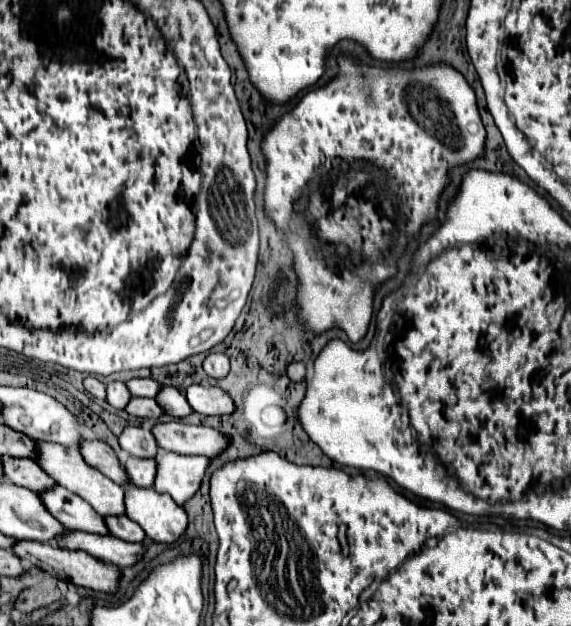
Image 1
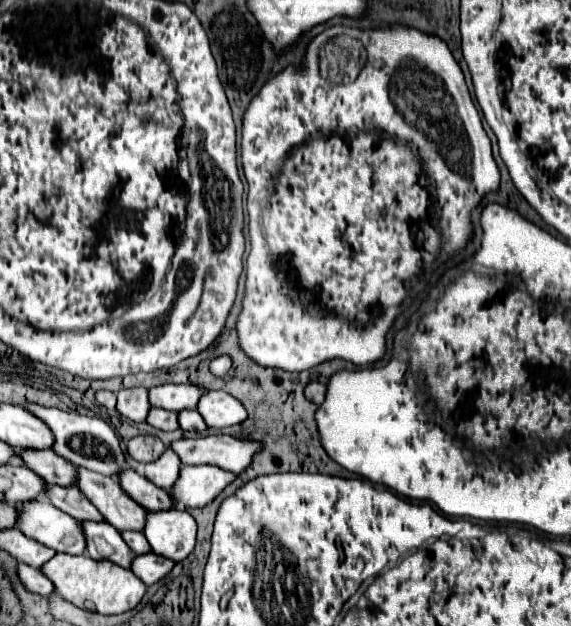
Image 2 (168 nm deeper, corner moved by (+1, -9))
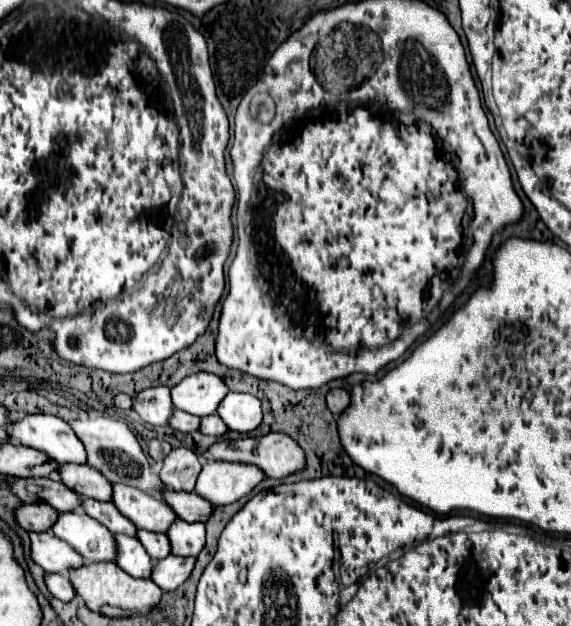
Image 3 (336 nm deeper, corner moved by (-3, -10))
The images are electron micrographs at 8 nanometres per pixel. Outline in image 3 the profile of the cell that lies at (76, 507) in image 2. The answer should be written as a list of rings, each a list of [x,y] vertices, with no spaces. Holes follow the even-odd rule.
[[[85,497],[83,509],[85,509],[87,515],[101,521],[111,533],[123,533],[123,535],[129,535],[129,537],[137,535],[135,523],[129,521],[125,515],[121,515],[117,511],[117,507],[113,507],[113,503],[101,503],[101,501],[93,501],[93,499]]]

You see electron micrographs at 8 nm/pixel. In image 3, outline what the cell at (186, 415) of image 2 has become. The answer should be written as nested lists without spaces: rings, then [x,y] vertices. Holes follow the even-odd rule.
[[[209,415],[209,417],[203,417],[199,431],[205,433],[205,435],[221,437],[221,435],[225,435],[229,429],[227,429],[227,425],[219,419],[219,415]]]

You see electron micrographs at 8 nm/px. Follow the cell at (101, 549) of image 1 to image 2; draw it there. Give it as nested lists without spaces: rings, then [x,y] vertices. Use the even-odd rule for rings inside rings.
[[[147,552],[141,556],[133,556],[131,562],[131,572],[145,584],[153,584],[157,580],[161,580],[171,568],[173,568],[173,560],[159,556],[155,552]]]

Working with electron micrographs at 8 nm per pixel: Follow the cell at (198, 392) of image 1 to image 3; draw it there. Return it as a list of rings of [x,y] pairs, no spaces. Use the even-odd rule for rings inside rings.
[[[229,393],[219,409],[217,415],[225,421],[225,425],[231,431],[237,433],[249,433],[257,429],[263,421],[263,411],[261,411],[261,401],[249,393]]]

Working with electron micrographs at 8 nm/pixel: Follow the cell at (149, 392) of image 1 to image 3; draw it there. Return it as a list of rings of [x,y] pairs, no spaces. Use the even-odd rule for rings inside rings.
[[[193,373],[171,389],[173,405],[185,413],[205,417],[217,413],[217,405],[229,393],[221,377],[213,373]]]

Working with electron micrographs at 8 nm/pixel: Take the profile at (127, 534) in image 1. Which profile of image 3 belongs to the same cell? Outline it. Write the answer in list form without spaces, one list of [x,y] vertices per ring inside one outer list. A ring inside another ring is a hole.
[[[141,529],[137,533],[137,539],[143,543],[143,547],[147,549],[147,553],[151,555],[153,561],[165,559],[171,553],[171,541],[165,533],[153,533],[153,531]]]

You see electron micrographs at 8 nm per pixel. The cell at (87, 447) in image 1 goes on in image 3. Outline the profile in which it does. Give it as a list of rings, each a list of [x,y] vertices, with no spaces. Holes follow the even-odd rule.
[[[163,491],[163,495],[167,499],[167,503],[173,507],[173,511],[177,511],[177,515],[187,521],[187,523],[195,523],[195,521],[207,521],[213,515],[215,505],[209,503],[207,499],[203,499],[197,493],[185,493],[185,491]]]

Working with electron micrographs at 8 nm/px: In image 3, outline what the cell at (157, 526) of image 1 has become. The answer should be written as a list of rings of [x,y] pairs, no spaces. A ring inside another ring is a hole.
[[[177,519],[173,527],[167,531],[171,539],[173,555],[199,555],[199,551],[205,547],[205,525],[203,523],[185,523],[183,519]]]

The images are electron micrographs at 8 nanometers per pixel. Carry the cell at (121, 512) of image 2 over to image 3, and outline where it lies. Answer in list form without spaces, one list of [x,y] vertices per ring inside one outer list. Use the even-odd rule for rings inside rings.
[[[121,483],[113,485],[113,503],[125,517],[133,519],[139,529],[165,533],[177,519],[177,513],[163,499]]]

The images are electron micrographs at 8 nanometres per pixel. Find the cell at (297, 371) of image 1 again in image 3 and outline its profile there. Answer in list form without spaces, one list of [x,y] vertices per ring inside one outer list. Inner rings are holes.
[[[331,389],[329,395],[327,395],[327,407],[329,407],[329,411],[339,417],[349,407],[349,401],[351,401],[349,397],[351,395],[345,389]]]

